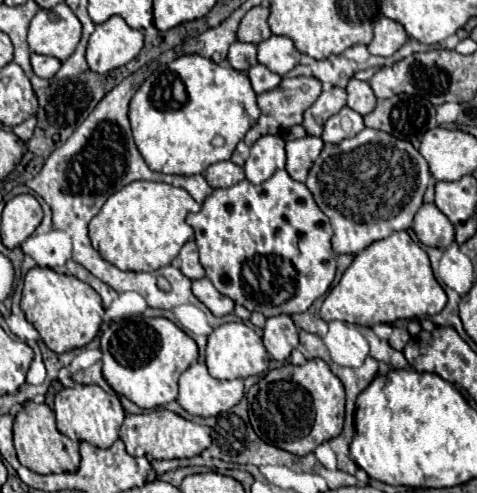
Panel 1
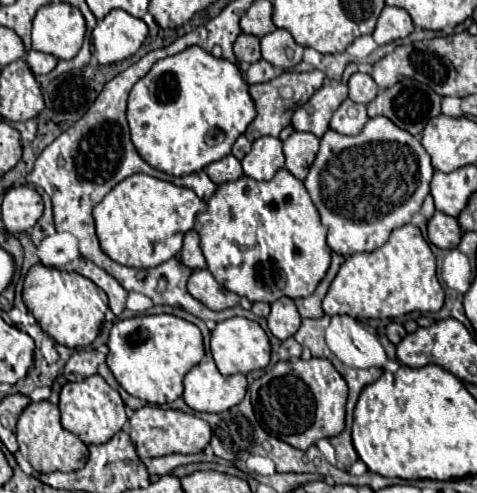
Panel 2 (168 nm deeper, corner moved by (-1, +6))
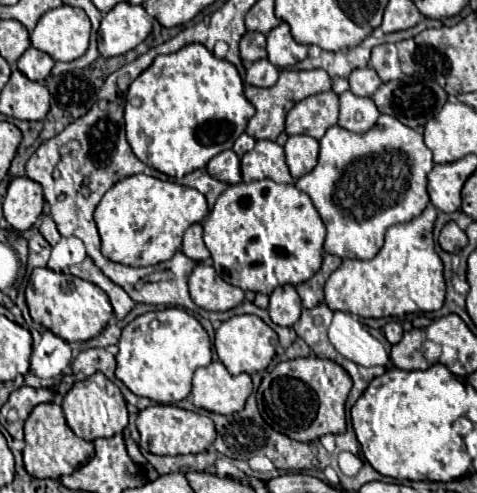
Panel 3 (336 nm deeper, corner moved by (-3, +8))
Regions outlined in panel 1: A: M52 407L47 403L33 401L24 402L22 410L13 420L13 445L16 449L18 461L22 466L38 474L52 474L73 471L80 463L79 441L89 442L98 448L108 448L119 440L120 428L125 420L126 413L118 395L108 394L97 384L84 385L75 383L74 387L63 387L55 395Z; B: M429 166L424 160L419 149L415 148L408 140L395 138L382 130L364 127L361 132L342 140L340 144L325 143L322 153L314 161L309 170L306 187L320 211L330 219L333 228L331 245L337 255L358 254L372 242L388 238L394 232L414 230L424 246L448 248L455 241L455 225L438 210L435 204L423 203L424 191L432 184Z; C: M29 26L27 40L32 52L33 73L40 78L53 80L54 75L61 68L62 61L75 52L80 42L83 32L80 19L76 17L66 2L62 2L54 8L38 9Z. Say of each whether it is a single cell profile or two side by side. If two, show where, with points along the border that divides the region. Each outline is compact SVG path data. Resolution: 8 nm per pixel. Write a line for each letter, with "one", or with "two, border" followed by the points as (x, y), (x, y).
A: two, border (52, 407), (57, 428), (65, 435), (78, 441)
B: two, border (422, 202), (414, 214), (412, 227)
C: two, border (32, 53), (53, 55), (61, 61)

